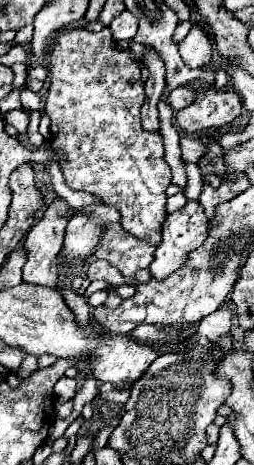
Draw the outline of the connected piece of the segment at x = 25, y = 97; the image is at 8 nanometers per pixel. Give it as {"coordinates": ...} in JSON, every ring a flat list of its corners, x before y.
{"coordinates":[[23,90,23,92,21,92,21,104,23,104,27,110,39,112,39,102,41,102,39,94,35,94,35,92,31,92,31,90]]}

